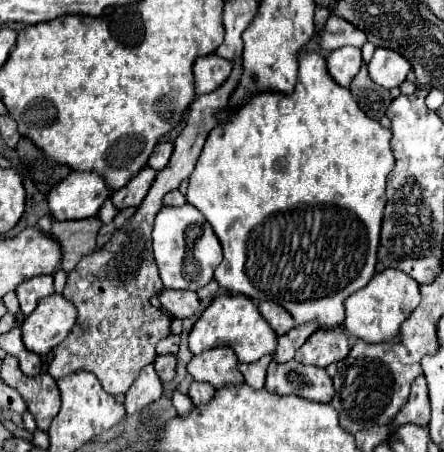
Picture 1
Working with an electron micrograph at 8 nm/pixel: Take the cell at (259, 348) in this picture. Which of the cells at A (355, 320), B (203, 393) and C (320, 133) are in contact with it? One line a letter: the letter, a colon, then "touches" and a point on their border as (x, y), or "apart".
A: apart
B: apart
C: touches (241, 293)

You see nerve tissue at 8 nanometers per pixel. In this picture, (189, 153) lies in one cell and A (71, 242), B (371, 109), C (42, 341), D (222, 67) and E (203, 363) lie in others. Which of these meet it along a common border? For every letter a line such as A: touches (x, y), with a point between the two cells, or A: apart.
A: touches (80, 260)
B: apart
C: touches (74, 321)
D: touches (221, 84)
E: apart

